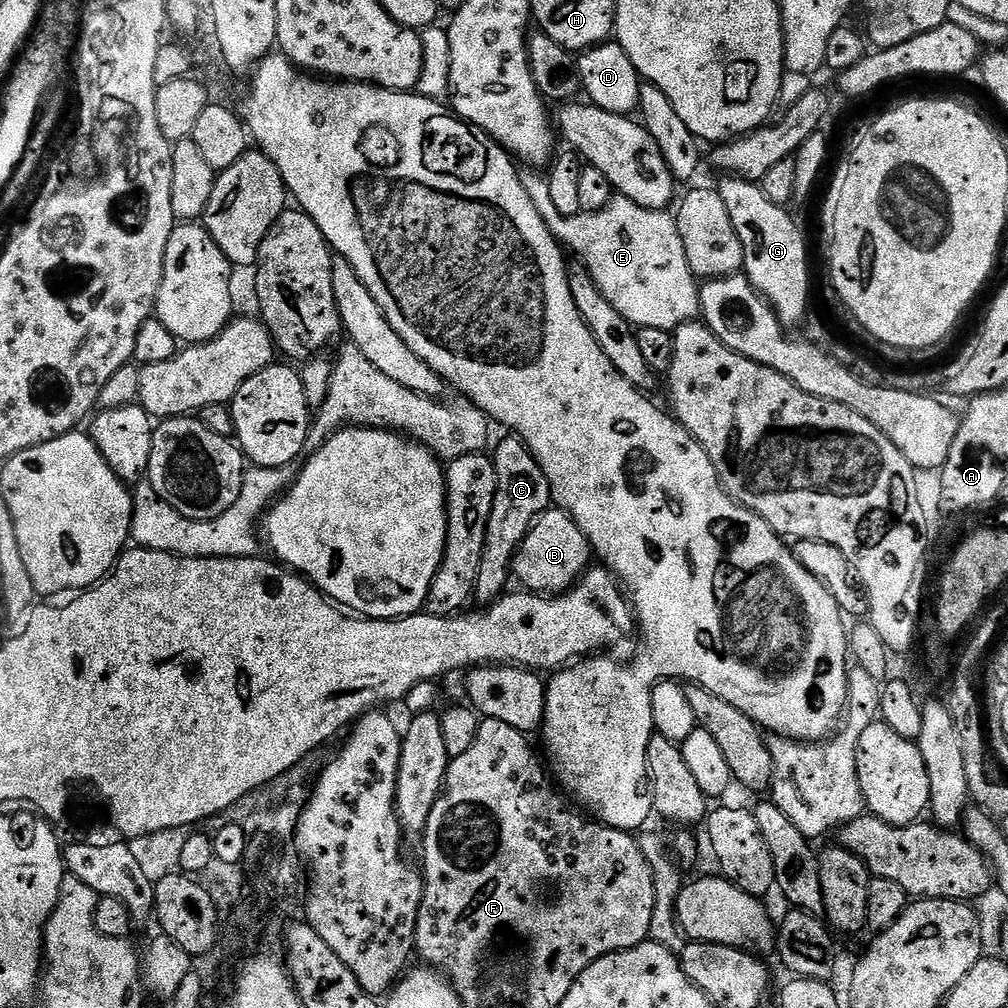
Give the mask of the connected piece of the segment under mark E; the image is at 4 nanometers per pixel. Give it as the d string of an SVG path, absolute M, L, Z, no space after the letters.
M540 174L523 177L526 194L534 202L538 214L546 222L561 245L567 246L576 255L575 259L583 264L585 270L598 282L598 290L637 329L667 328L674 330L680 325L680 308L684 308L684 300L690 300L690 312L685 313L685 323L691 323L700 316L700 288L698 277L692 273L686 262L686 246L682 246L682 234L678 234L675 215L671 211L646 210L625 196L617 195L605 208L597 212L581 212L578 216L560 216L550 198L550 186L547 179Z

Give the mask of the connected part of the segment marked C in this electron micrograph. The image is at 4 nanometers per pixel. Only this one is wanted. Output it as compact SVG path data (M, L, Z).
M505 435L505 440L491 453L496 475L494 510L490 510L490 522L486 522L486 546L482 550L482 566L478 566L478 578L474 593L477 605L495 604L505 595L508 576L513 575L514 561L526 534L537 519L553 507L550 482L542 474L542 466L530 454L530 450L517 436Z

